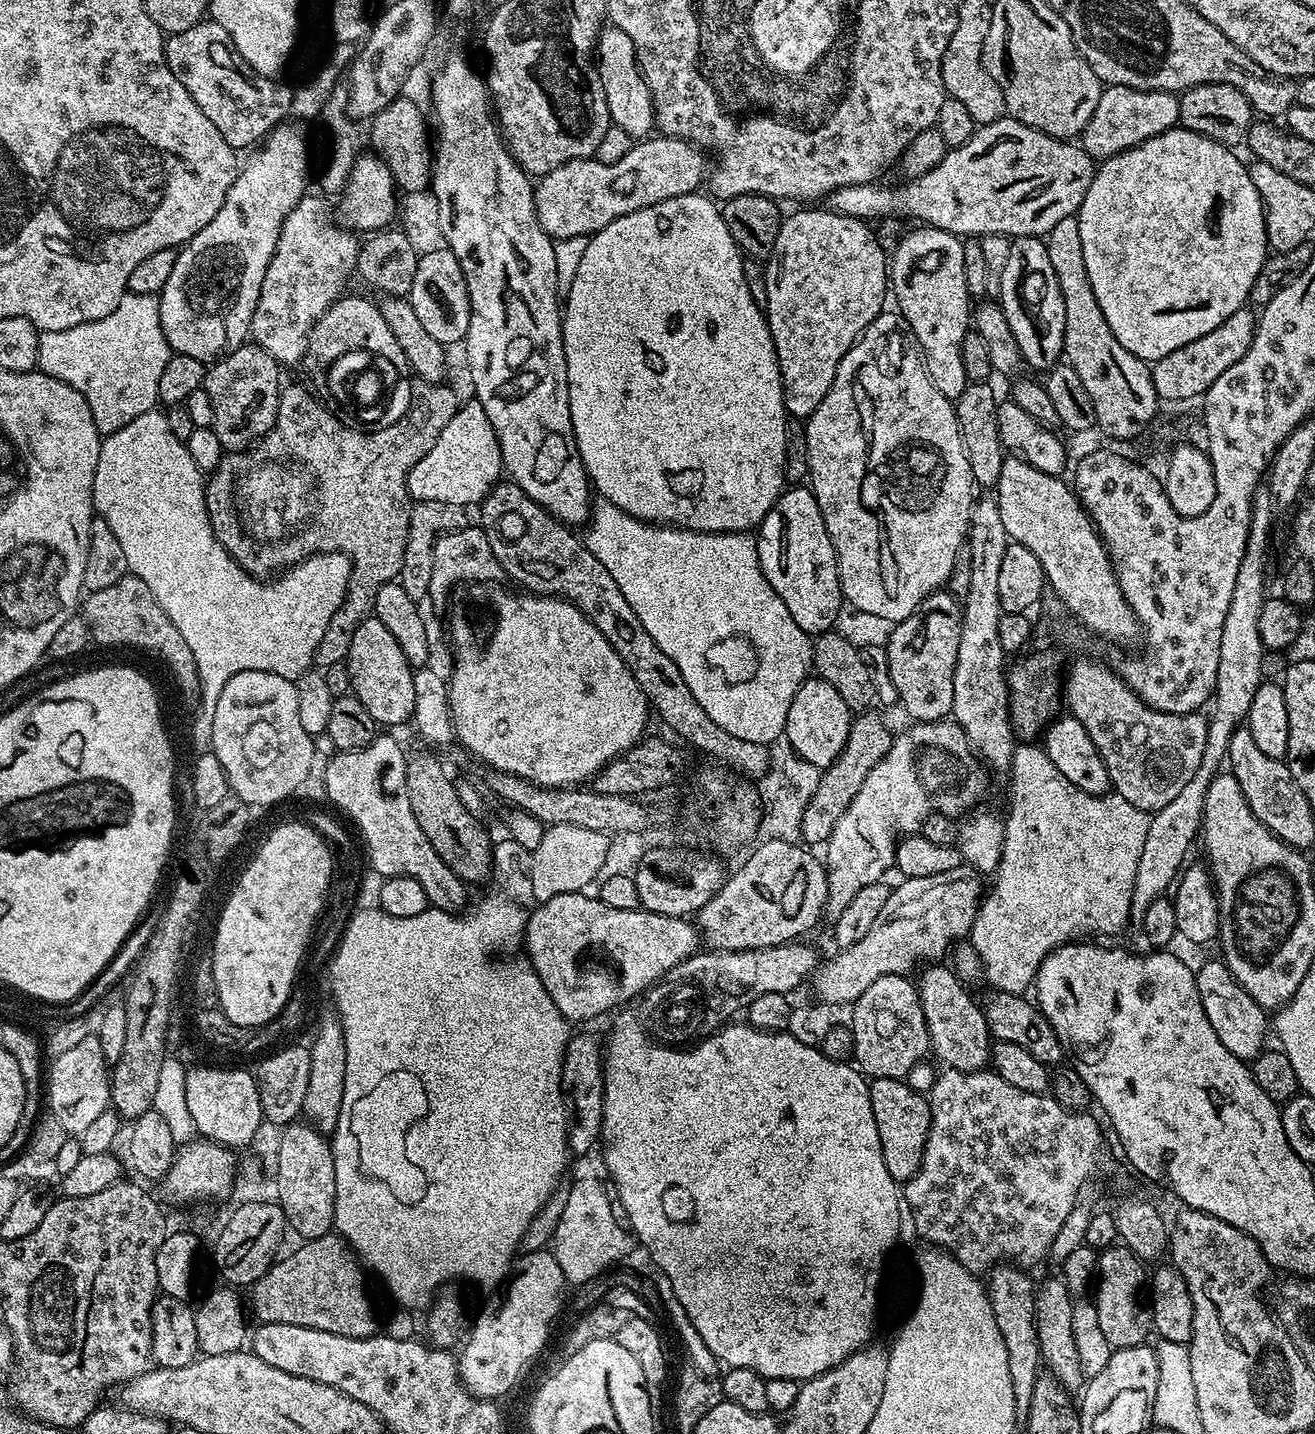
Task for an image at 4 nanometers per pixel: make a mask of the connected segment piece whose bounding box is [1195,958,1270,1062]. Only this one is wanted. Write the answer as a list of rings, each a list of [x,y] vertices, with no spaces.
[[[1223,959],[1208,960],[1201,968],[1195,969],[1196,985],[1198,986],[1198,998],[1202,998],[1202,1010],[1206,1018],[1210,1018],[1210,1026],[1214,1026],[1214,1034],[1218,1034],[1218,1039],[1234,1058],[1251,1062],[1265,1051],[1264,1039],[1270,1036],[1270,1016],[1242,986],[1230,974],[1230,970],[1225,966]]]

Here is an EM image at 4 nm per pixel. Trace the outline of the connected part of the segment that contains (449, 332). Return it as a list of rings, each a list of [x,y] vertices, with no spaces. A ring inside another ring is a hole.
[[[447,246],[421,255],[417,259],[414,282],[406,299],[414,306],[414,314],[418,314],[422,327],[440,344],[459,345],[463,341],[470,326],[470,298],[462,266]]]

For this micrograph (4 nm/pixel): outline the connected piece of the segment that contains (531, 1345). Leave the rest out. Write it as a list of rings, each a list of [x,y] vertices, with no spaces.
[[[552,1250],[527,1253],[518,1264],[518,1271],[507,1281],[503,1289],[504,1301],[493,1312],[484,1312],[476,1320],[476,1325],[467,1333],[463,1341],[464,1349],[458,1352],[460,1378],[465,1388],[481,1400],[499,1401],[499,1396],[506,1397],[513,1391],[518,1375],[527,1373],[533,1366],[532,1359],[548,1344],[548,1335],[552,1332],[552,1323],[564,1304],[566,1281],[562,1269]]]

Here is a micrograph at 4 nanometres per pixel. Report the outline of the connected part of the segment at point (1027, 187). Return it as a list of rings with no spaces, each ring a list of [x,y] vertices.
[[[1001,118],[989,124],[979,125],[976,133],[965,144],[957,148],[949,148],[948,152],[942,158],[942,162],[938,162],[938,166],[934,166],[934,170],[926,170],[926,174],[905,179],[903,181],[905,184],[896,184],[893,188],[888,184],[884,184],[885,182],[842,186],[826,197],[826,208],[829,212],[837,212],[843,216],[853,216],[854,218],[868,222],[873,222],[872,220],[888,220],[891,216],[905,216],[908,220],[916,220],[912,222],[919,222],[921,225],[930,228],[941,228],[961,238],[979,238],[981,236],[1006,236],[1009,238],[1015,238],[1017,236],[1038,236],[1044,238],[1047,237],[1050,230],[1054,230],[1054,226],[1058,226],[1058,222],[1062,222],[1062,218],[1075,216],[1080,211],[1082,198],[1086,198],[1086,190],[1090,190],[1090,182],[1094,178],[1097,167],[1097,161],[1079,143],[1073,142],[1072,140],[1059,140],[1042,130],[1034,130],[1017,120]]]

